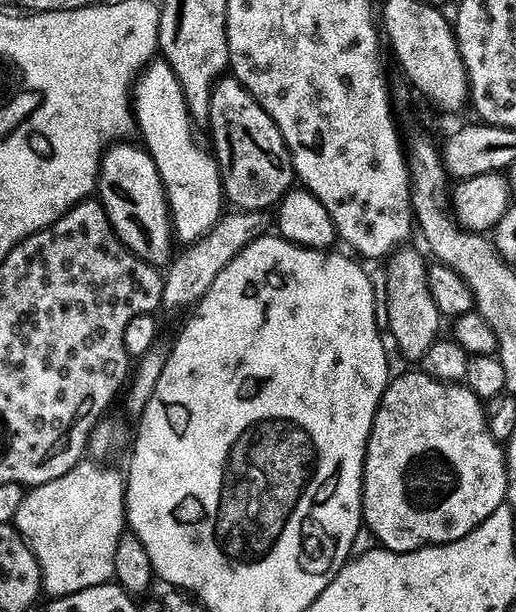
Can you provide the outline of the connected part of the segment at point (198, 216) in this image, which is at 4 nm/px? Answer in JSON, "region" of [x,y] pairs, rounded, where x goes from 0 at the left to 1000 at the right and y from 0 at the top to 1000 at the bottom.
{"region":[[[285,105],[260,139],[256,181],[271,222],[275,216],[273,234],[302,265],[322,306],[339,387],[366,402],[401,386],[434,351],[430,281],[409,243],[401,237],[397,242],[376,217],[380,198],[368,190],[349,134],[328,105]]]}

